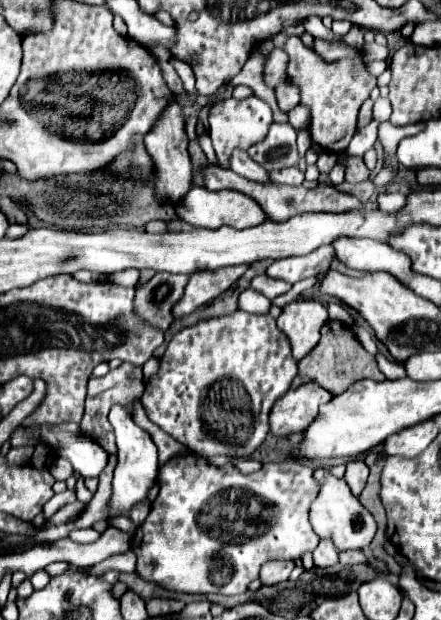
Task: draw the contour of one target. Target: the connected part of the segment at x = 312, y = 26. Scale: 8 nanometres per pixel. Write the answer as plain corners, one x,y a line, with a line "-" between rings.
310,16
304,21
304,27
308,33
312,33
316,39
322,39
322,41
328,41
328,43
340,43
342,37
336,35
334,31
330,31
328,27
324,27
321,17

